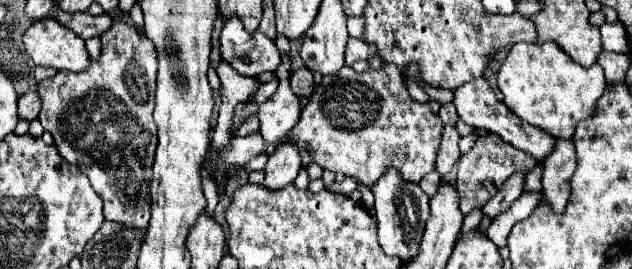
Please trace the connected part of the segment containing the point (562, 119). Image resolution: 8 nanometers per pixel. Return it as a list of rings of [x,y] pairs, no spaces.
[[[554,41],[546,43],[516,43],[498,73],[498,89],[504,95],[504,105],[522,121],[548,131],[554,137],[570,139],[578,121],[590,117],[596,101],[606,91],[604,69],[592,65],[590,69],[574,63],[568,53]]]

